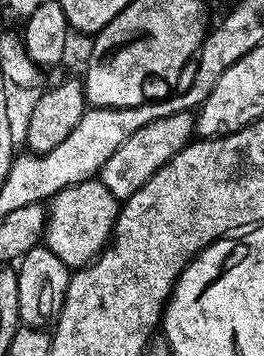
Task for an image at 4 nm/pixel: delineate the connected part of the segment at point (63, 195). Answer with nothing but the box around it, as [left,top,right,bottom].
[43,177,119,270]

